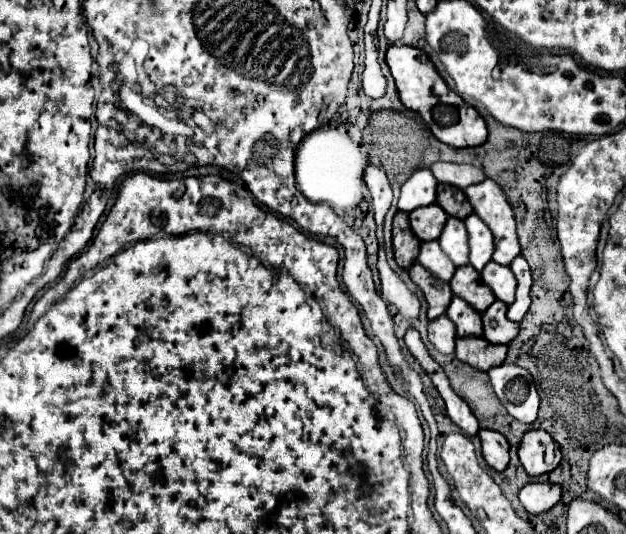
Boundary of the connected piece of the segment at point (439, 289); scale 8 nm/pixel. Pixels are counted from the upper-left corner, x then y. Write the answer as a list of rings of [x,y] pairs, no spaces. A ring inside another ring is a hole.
[[[415,262],[415,264],[409,268],[409,276],[411,276],[411,280],[423,290],[423,294],[425,294],[425,298],[427,298],[427,304],[429,304],[427,318],[429,318],[429,320],[439,318],[439,316],[447,310],[447,306],[449,306],[449,302],[451,302],[451,298],[453,298],[453,292],[451,292],[451,288],[449,288],[449,284],[443,282],[443,280],[437,280],[437,278],[435,278],[429,270],[425,270],[419,262]]]

